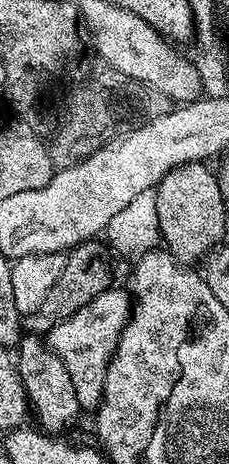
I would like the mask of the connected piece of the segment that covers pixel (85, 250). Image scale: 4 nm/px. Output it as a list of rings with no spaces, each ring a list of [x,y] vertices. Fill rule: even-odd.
[[[98,240],[81,242],[79,246],[75,246],[66,254],[64,272],[60,272],[56,284],[52,284],[48,296],[44,296],[44,304],[40,304],[40,308],[36,308],[36,312],[25,315],[24,330],[27,335],[49,335],[50,330],[56,328],[56,324],[68,320],[68,316],[72,316],[72,312],[80,312],[80,308],[84,308],[84,304],[96,300],[96,296],[100,296],[100,292],[111,289],[110,262],[108,259],[102,258],[105,254],[108,254],[107,247]]]

